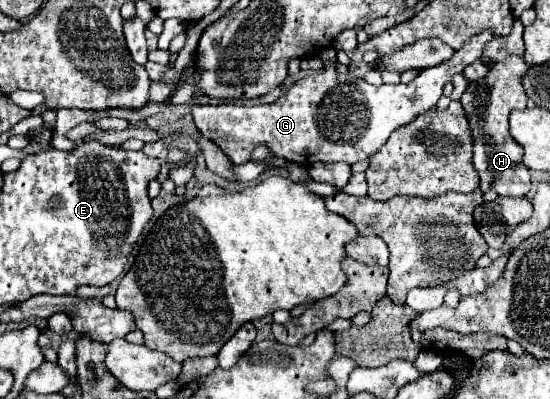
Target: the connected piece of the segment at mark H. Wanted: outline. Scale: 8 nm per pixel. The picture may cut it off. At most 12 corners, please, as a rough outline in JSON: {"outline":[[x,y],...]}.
{"outline":[[522,56],[462,94],[480,190],[524,198],[530,170],[508,132],[526,108]]}

